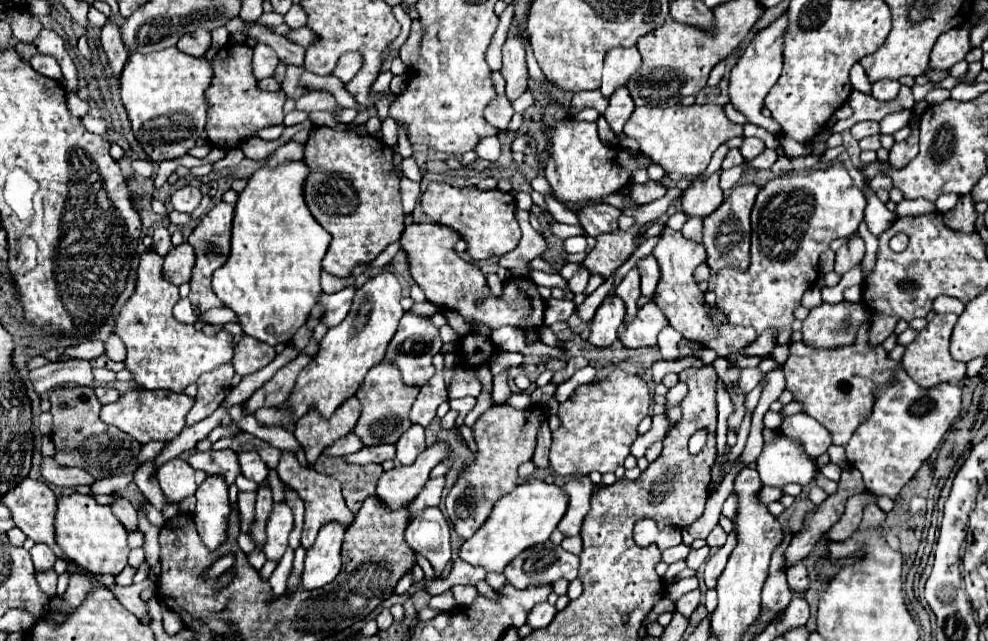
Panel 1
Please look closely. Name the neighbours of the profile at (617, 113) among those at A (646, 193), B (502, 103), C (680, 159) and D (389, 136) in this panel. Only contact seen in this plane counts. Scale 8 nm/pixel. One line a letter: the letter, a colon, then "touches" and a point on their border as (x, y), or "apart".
A: apart
B: apart
C: touches (628, 118)
D: apart

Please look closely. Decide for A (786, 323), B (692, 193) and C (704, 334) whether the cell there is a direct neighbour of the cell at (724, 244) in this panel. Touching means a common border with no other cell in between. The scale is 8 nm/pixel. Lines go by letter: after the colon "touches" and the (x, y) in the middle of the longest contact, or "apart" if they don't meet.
A: touches (749, 240)
B: touches (716, 209)
C: touches (705, 251)

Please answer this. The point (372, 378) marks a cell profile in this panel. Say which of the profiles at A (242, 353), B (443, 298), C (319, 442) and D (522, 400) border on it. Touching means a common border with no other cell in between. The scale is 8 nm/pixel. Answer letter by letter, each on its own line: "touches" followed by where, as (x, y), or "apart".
A: apart
B: apart
C: touches (360, 412)
D: apart

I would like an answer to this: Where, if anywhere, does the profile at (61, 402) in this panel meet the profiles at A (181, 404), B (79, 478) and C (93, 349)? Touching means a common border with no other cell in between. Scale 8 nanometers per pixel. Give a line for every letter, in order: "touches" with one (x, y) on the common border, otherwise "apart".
A: touches (118, 428)
B: touches (74, 467)
C: apart

